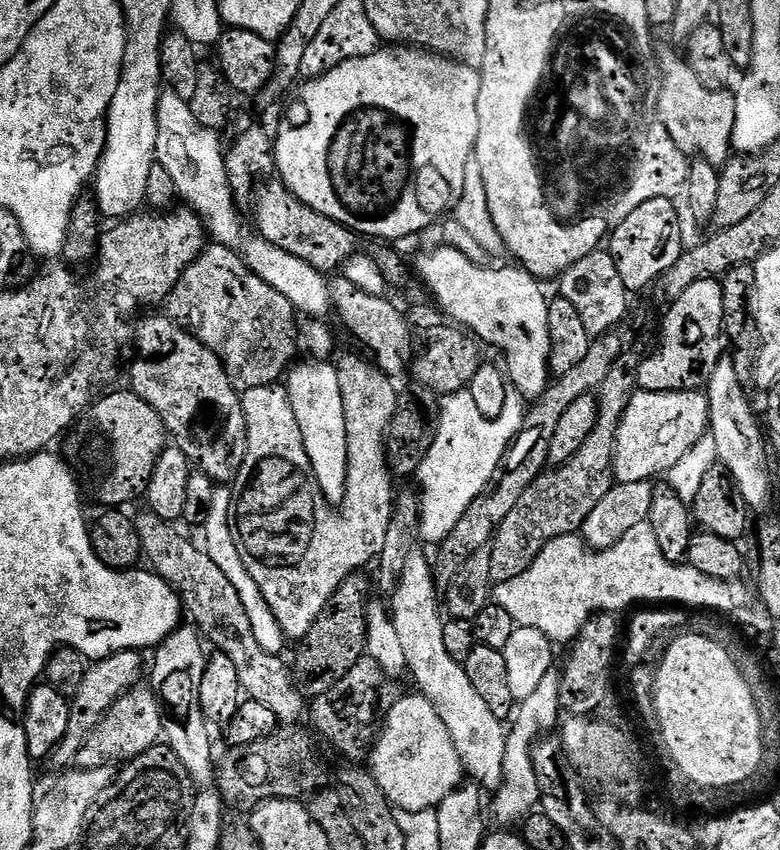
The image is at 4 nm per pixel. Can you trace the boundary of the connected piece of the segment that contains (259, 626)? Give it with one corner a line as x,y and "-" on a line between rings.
218,494
214,498
214,510
210,510
210,518
202,526
202,532
204,532
202,544
208,556
214,558
218,570
222,570
222,574
226,574
226,578
230,578
230,582
234,582
234,590
238,590
238,595
242,597
242,606
246,606
250,626
254,629
254,638
258,638
258,646
262,646
262,650
266,650
272,656
281,655
285,651
283,648
284,644
286,645
286,637
278,618
270,610
262,590
258,590
258,582
254,582
254,578
250,578
250,570
246,570
246,566
238,554
234,531
234,508
229,497
227,500
224,494

